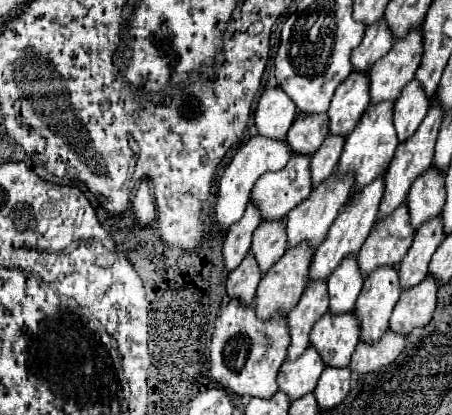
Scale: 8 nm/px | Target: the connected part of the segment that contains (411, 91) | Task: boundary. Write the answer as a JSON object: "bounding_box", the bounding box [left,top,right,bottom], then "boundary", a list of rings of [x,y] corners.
{"bounding_box":[394,80,430,142],"boundary":[[[412,80],[394,102],[394,128],[398,132],[398,142],[406,142],[418,130],[420,122],[428,114],[428,108],[430,100],[426,100],[422,86]]]}

